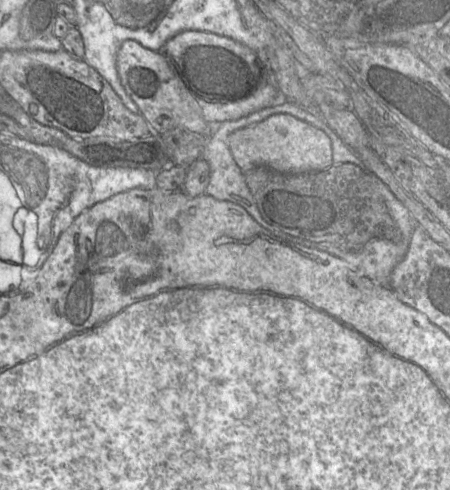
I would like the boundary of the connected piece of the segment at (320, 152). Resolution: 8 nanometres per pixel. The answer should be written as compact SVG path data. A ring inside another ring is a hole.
M274 114L257 124L235 130L228 138L228 145L244 174L256 168L270 168L280 173L303 173L325 170L334 164L328 135L290 114Z

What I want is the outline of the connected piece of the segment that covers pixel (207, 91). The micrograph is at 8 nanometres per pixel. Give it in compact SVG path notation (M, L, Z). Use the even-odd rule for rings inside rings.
M205 31L178 33L164 45L162 53L210 124L237 120L261 109L282 105L286 96L275 85L269 58L231 38Z

